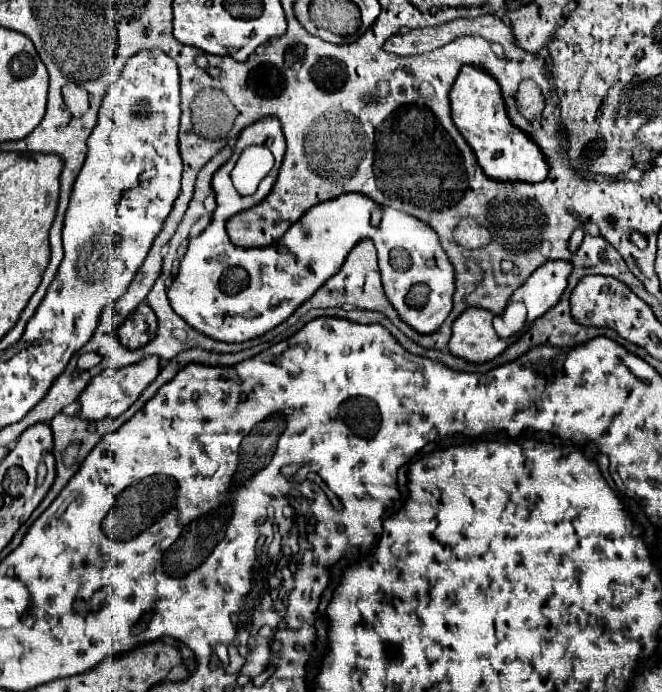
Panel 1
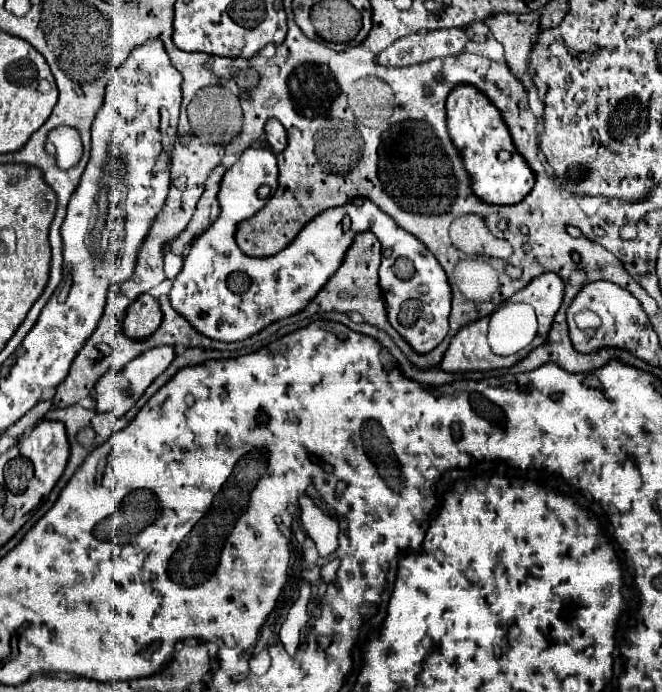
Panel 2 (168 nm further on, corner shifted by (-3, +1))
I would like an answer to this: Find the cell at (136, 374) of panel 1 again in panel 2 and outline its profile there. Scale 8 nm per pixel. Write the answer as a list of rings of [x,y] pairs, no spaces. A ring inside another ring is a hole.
[[[155,347],[155,349],[141,353],[133,361],[129,361],[127,367],[119,369],[119,371],[107,371],[95,385],[95,403],[97,403],[95,411],[99,411],[99,413],[117,411],[117,417],[123,417],[139,401],[139,397],[153,383],[153,379],[159,377],[169,367],[173,357],[175,357],[173,347]]]

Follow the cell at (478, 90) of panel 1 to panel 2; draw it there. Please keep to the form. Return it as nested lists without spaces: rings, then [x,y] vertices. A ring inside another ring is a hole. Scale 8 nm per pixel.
[[[457,85],[447,97],[447,127],[453,143],[457,145],[465,169],[471,175],[471,189],[477,197],[493,205],[513,205],[519,203],[535,185],[537,175],[525,161],[525,157],[517,151],[513,137],[501,117],[501,111],[489,101],[485,93],[481,93],[473,85]],[[505,149],[511,153],[511,159],[505,163],[497,161],[497,153]]]

